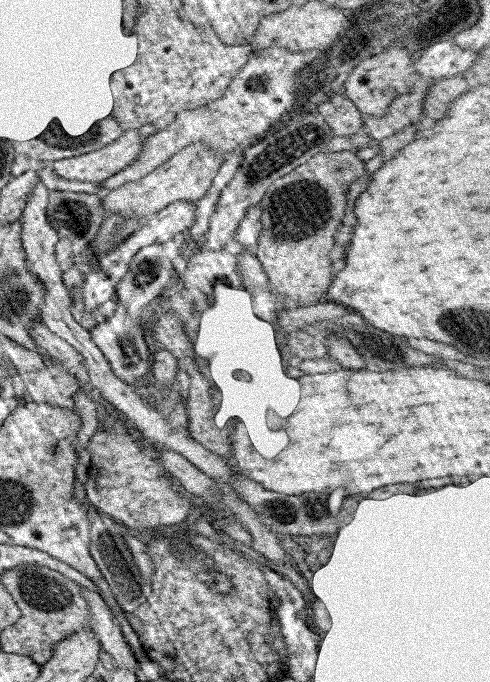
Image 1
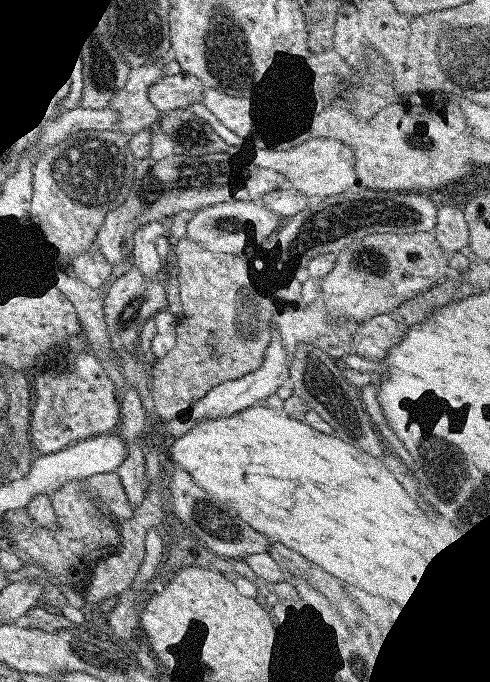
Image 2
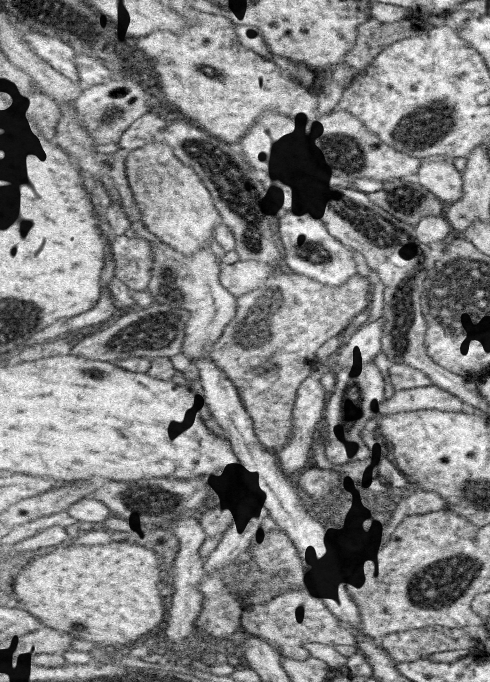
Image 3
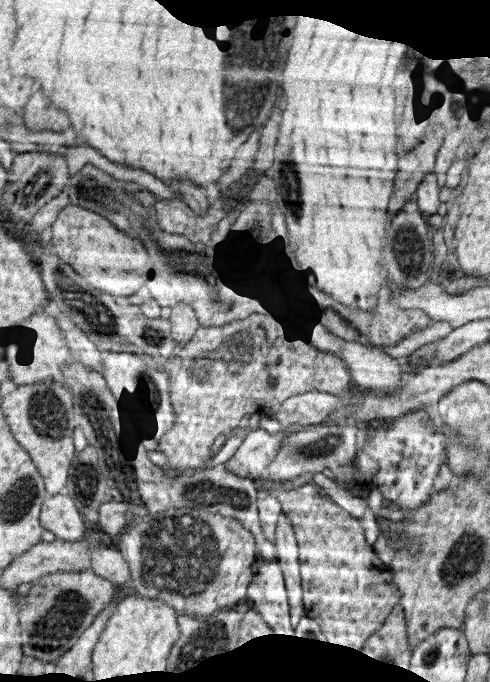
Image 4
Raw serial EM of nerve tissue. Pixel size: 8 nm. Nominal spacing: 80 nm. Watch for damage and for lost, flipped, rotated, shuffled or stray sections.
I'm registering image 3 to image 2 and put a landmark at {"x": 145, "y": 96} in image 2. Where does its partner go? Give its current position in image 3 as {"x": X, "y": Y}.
{"x": 470, "y": 203}

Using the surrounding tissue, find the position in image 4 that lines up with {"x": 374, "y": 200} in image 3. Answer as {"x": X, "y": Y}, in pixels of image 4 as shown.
{"x": 93, "y": 457}

